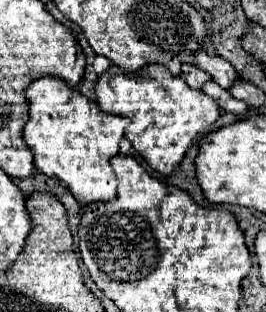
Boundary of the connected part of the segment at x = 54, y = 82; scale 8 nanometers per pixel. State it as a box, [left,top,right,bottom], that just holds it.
[24,77,130,205]

